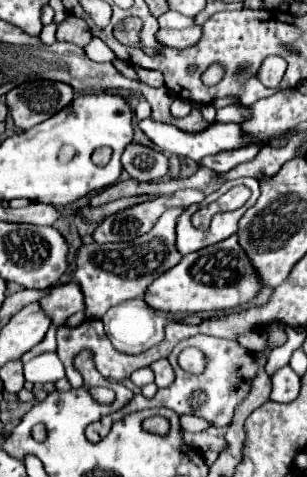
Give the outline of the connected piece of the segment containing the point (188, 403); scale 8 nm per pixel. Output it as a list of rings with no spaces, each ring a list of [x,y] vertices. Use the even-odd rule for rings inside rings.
[[[194,335],[194,337],[188,337],[188,339],[180,341],[174,347],[174,351],[170,353],[170,363],[172,363],[172,367],[176,371],[176,381],[170,387],[158,389],[156,397],[152,397],[152,399],[146,399],[144,395],[136,395],[122,411],[116,411],[112,415],[92,423],[86,429],[88,441],[92,441],[92,443],[102,441],[116,421],[120,421],[122,417],[126,417],[126,415],[130,415],[134,411],[152,409],[152,407],[168,407],[168,409],[176,411],[178,415],[186,415],[186,413],[188,415],[198,415],[202,419],[212,421],[216,427],[224,427],[224,425],[230,423],[230,419],[234,415],[234,407],[244,399],[246,391],[250,391],[250,379],[256,375],[256,361],[254,361],[254,357],[252,357],[252,353],[248,349],[242,349],[234,341],[212,339],[210,335]],[[186,347],[198,347],[204,353],[204,357],[206,357],[204,373],[192,375],[192,373],[186,373],[186,371],[180,369],[178,353],[182,349],[186,349]]]

